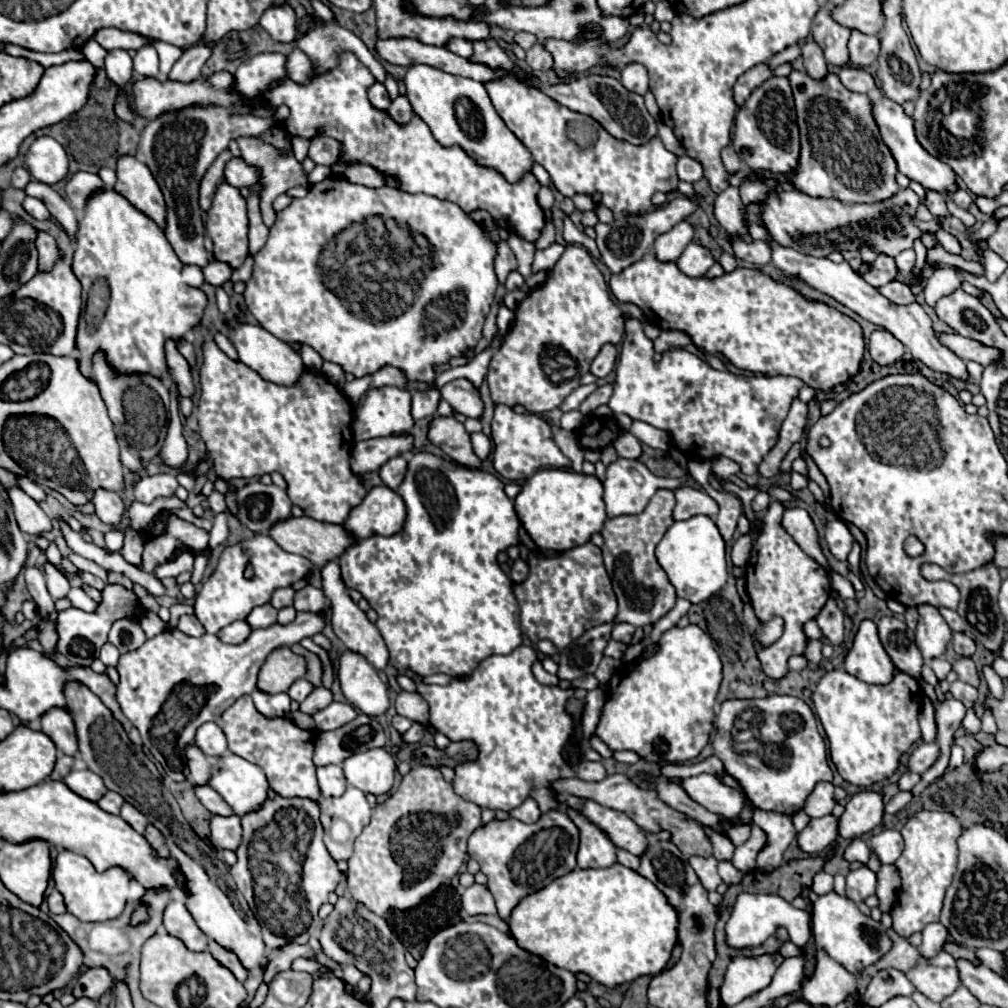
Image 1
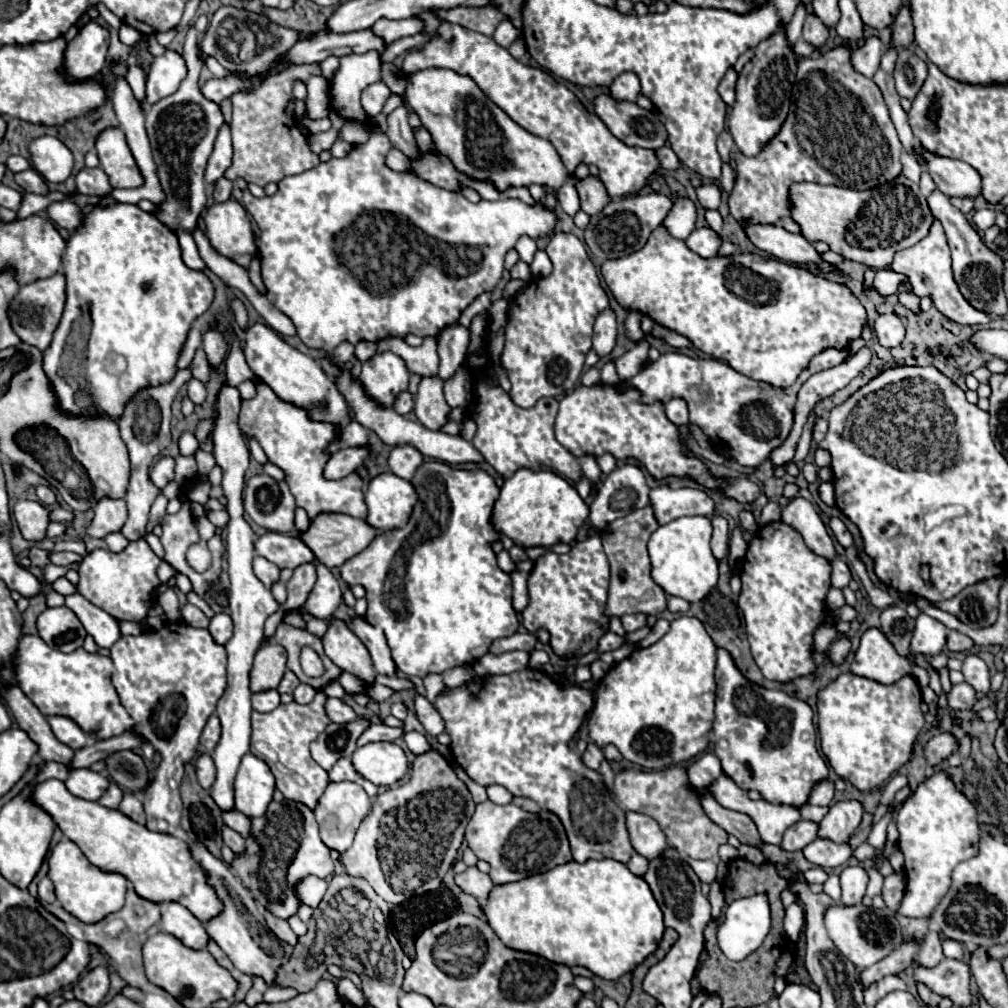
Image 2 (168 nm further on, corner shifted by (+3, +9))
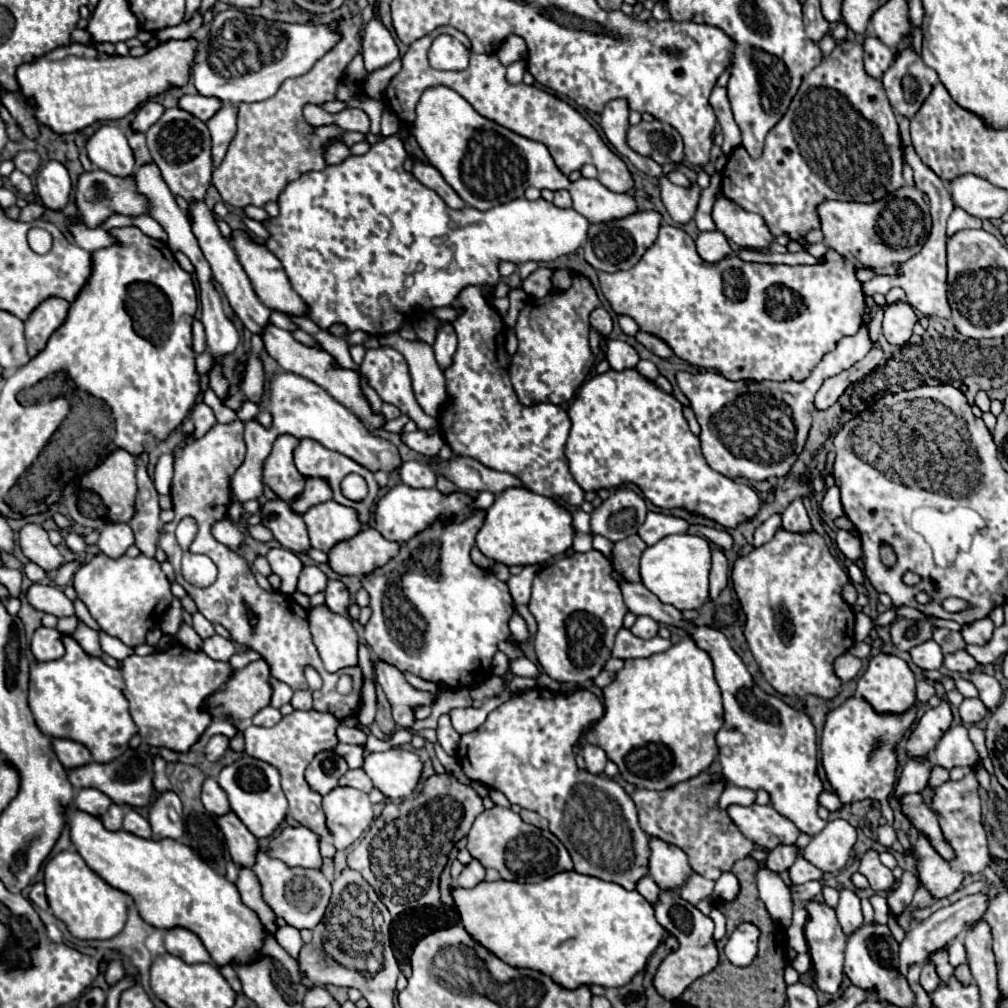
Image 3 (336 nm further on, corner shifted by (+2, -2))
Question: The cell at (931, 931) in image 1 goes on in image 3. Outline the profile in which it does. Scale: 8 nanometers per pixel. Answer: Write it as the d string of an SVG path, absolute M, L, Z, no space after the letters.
M924 963L924 965L922 965L922 973L920 973L920 985L924 987L924 991L926 991L928 995L932 995L932 993L938 989L940 979L938 979L936 969L934 969L934 965L932 965L932 963Z

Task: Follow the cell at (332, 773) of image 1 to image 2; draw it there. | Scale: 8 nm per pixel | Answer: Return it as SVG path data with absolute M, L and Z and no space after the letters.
M341 758L339 762L335 762L335 766L329 770L329 780L331 782L341 782L341 780L357 780L359 774L351 768L351 760L349 758Z

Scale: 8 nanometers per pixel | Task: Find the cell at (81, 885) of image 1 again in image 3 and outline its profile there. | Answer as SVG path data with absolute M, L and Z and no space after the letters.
M66 849L54 855L44 869L46 897L56 919L78 939L112 939L124 929L127 920L128 895L110 887L100 875L96 875L84 859L74 851Z

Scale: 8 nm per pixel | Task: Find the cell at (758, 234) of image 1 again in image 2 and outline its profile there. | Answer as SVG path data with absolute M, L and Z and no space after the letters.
M723 163L719 182L724 192L729 195L734 186L734 173L730 164Z

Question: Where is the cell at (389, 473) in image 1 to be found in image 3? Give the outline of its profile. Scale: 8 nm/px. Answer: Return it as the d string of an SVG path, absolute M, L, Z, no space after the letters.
M408 461L408 463L402 463L398 473L402 481L410 487L436 487L436 473L430 465Z

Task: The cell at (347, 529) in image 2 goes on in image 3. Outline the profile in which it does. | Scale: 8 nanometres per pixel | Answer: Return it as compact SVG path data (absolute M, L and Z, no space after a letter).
M366 527L356 537L338 543L330 553L330 567L338 575L356 575L364 577L372 569L384 567L396 553L400 543L384 539L376 529Z

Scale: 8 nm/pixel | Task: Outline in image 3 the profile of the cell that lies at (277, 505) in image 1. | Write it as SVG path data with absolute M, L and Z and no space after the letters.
M272 499L264 503L260 515L262 515L262 525L266 525L274 533L276 541L282 547L294 553L308 553L312 549L304 519L296 515L286 501Z

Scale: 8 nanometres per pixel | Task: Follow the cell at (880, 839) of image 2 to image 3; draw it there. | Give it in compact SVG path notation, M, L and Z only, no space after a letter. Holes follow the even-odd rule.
M850 697L844 705L828 713L820 739L822 767L826 769L826 779L830 781L834 793L840 797L842 803L878 799L883 816L889 817L887 820L889 825L893 824L894 814L888 798L896 781L894 745L912 725L914 711L916 709L910 709L904 715L878 715L862 697ZM874 741L882 741L880 747L874 747Z

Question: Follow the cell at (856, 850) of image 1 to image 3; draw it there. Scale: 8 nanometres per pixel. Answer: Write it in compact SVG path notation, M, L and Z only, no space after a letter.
M798 857L794 861L794 865L788 869L788 875L790 875L790 881L792 883L806 883L806 881L812 881L812 879L822 879L822 871L818 867L814 867L812 863L808 863L804 857Z

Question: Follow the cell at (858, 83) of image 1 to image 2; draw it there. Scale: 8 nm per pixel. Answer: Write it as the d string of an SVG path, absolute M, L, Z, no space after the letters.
M867 38L865 44L853 52L853 56L851 56L851 66L853 66L859 74L863 74L863 76L867 76L867 78L873 78L873 74L875 74L877 68L879 68L881 54L883 54L883 48L881 48L879 38Z

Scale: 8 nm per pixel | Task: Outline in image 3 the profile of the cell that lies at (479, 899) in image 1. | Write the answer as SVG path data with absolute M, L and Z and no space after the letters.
M472 859L468 865L464 865L462 873L456 879L456 885L460 885L460 887L474 887L480 881L484 881L484 873L486 873L484 865L480 865L480 861Z

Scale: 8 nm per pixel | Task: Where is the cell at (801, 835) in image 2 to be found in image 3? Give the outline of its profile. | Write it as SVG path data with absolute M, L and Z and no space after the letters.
M780 845L768 853L766 867L774 873L782 873L782 871L790 869L794 859L796 859L796 847L794 845Z

